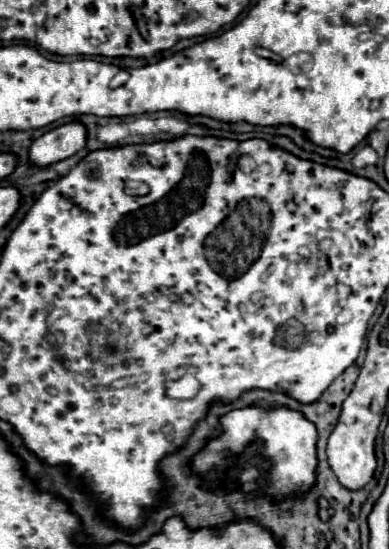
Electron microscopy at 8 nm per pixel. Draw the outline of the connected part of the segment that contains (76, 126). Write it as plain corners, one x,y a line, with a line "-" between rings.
72,121
38,137
30,147
30,161
34,165
54,165
78,153
84,145
86,127
80,121

